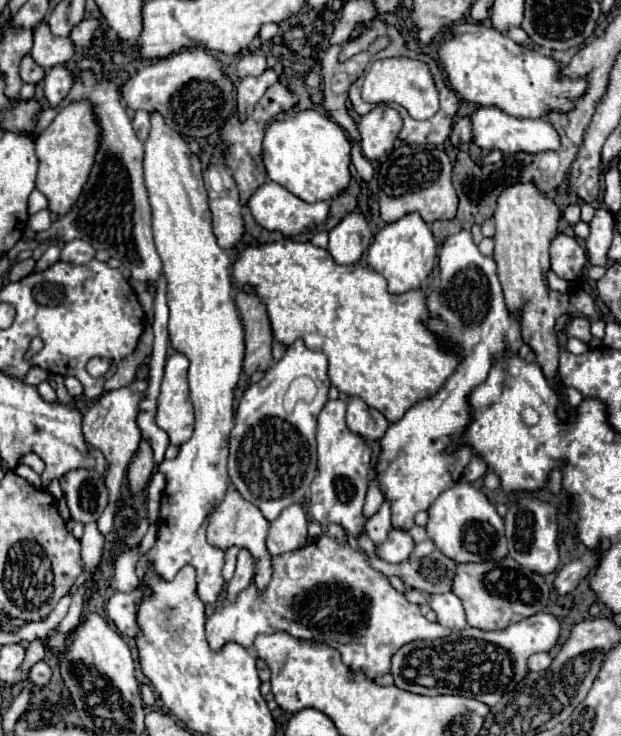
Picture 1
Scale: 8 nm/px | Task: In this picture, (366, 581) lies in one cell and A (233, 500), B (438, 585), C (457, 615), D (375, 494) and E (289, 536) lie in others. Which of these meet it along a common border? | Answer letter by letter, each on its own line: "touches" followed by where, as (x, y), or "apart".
A: touches (270, 578)
B: touches (371, 565)
C: touches (443, 625)
D: apart
E: touches (290, 551)

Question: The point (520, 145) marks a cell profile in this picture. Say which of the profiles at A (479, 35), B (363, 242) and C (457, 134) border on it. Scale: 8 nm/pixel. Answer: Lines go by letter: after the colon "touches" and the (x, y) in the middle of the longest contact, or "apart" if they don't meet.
A: touches (509, 113)
B: apart
C: touches (470, 129)

